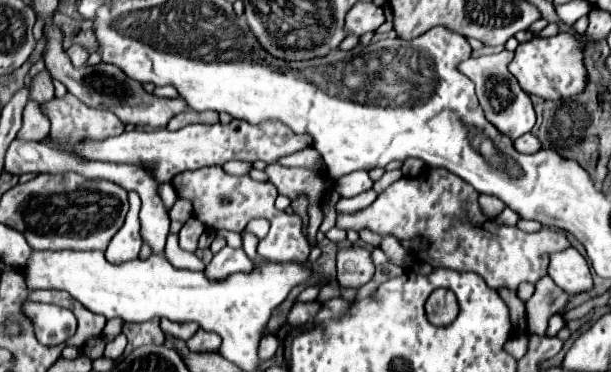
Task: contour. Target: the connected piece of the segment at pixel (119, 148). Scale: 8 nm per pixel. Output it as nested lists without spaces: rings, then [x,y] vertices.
[[[233,119],[227,125],[215,123],[215,125],[187,125],[179,131],[169,131],[169,129],[155,129],[155,131],[125,131],[119,137],[105,139],[101,143],[95,141],[85,141],[79,147],[63,147],[69,153],[83,155],[93,161],[113,161],[113,163],[131,163],[131,165],[145,165],[149,167],[155,177],[161,183],[171,181],[177,173],[189,171],[189,169],[201,169],[209,165],[223,165],[231,159],[239,161],[265,161],[265,163],[275,163],[285,155],[297,153],[305,147],[313,145],[313,137],[297,135],[293,133],[287,125],[281,125],[281,121],[263,121],[261,125],[249,125],[247,121]]]

